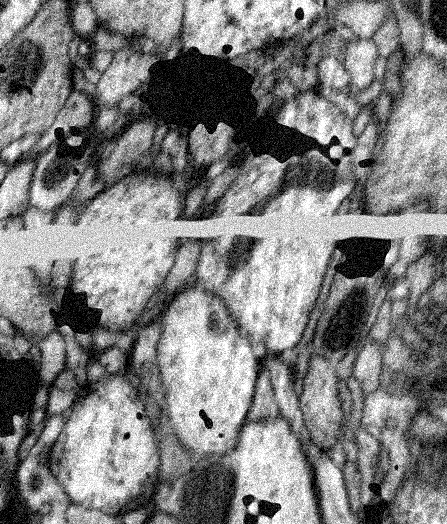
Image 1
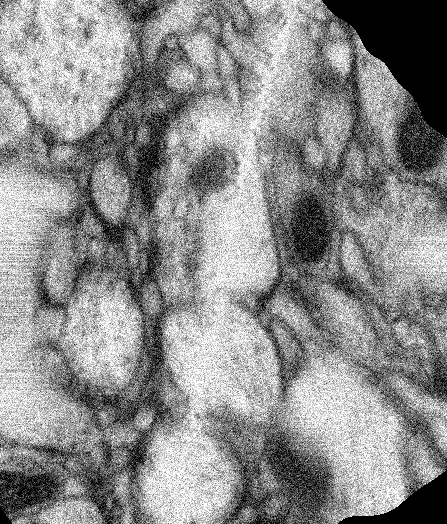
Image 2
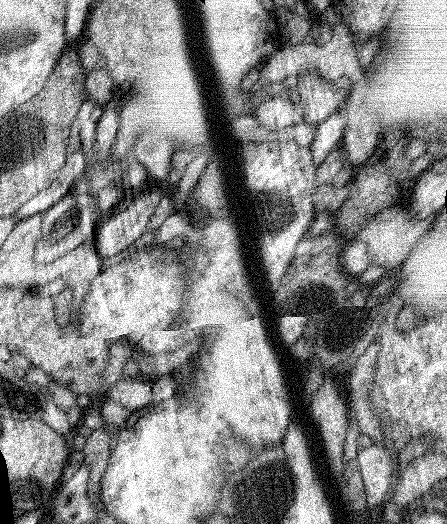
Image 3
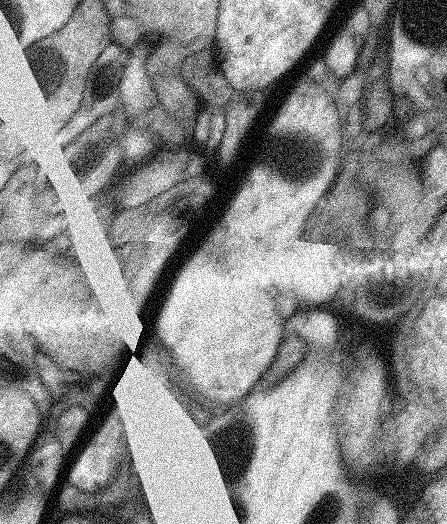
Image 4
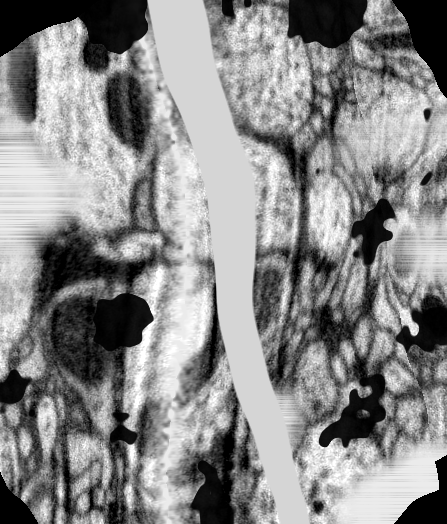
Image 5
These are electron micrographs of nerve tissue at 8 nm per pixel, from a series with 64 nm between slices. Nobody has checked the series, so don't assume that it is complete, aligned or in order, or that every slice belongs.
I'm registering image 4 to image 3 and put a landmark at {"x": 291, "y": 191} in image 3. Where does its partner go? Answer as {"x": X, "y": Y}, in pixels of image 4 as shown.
{"x": 318, "y": 147}

